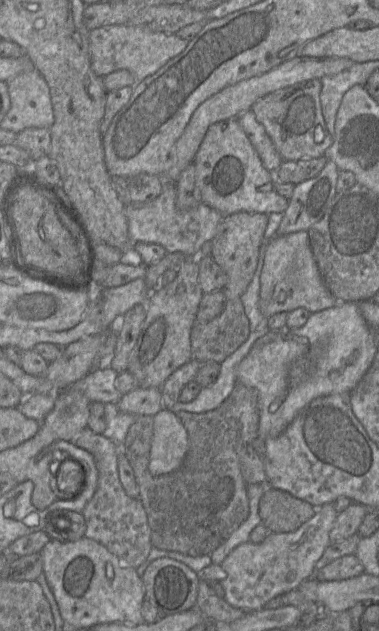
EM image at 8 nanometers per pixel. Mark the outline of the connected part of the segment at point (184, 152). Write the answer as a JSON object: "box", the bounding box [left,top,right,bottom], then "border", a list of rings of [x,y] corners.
{"box":[161,55,355,182],"border":[[[298,55],[282,63],[270,71],[228,86],[204,101],[193,113],[184,132],[176,141],[171,150],[168,165],[161,176],[165,182],[175,182],[182,171],[193,163],[196,153],[206,135],[208,128],[217,122],[228,119],[237,119],[242,113],[251,110],[252,106],[266,95],[295,85],[300,82],[321,79],[325,76],[335,75],[350,68],[355,62],[340,57],[307,57]]]}

